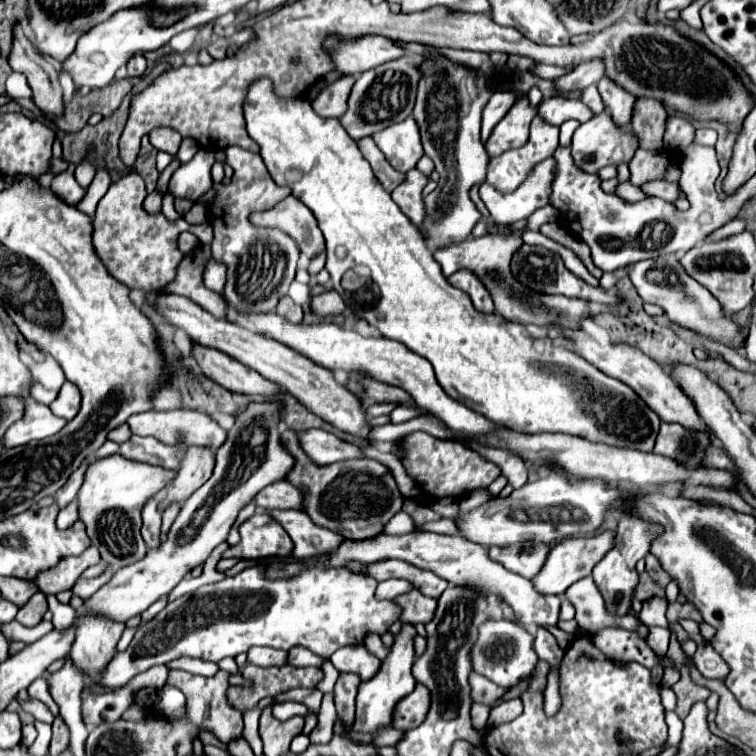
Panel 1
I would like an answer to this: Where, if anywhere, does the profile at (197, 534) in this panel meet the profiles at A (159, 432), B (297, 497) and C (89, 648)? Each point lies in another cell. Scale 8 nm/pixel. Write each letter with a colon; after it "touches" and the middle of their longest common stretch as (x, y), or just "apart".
A: touches (225, 440)
B: touches (267, 486)
C: touches (101, 616)

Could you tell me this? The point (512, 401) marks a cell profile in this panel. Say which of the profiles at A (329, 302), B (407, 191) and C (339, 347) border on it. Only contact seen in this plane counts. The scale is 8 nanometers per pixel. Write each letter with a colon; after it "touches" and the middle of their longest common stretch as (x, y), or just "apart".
A: touches (340, 296)
B: touches (402, 210)
C: touches (440, 383)

